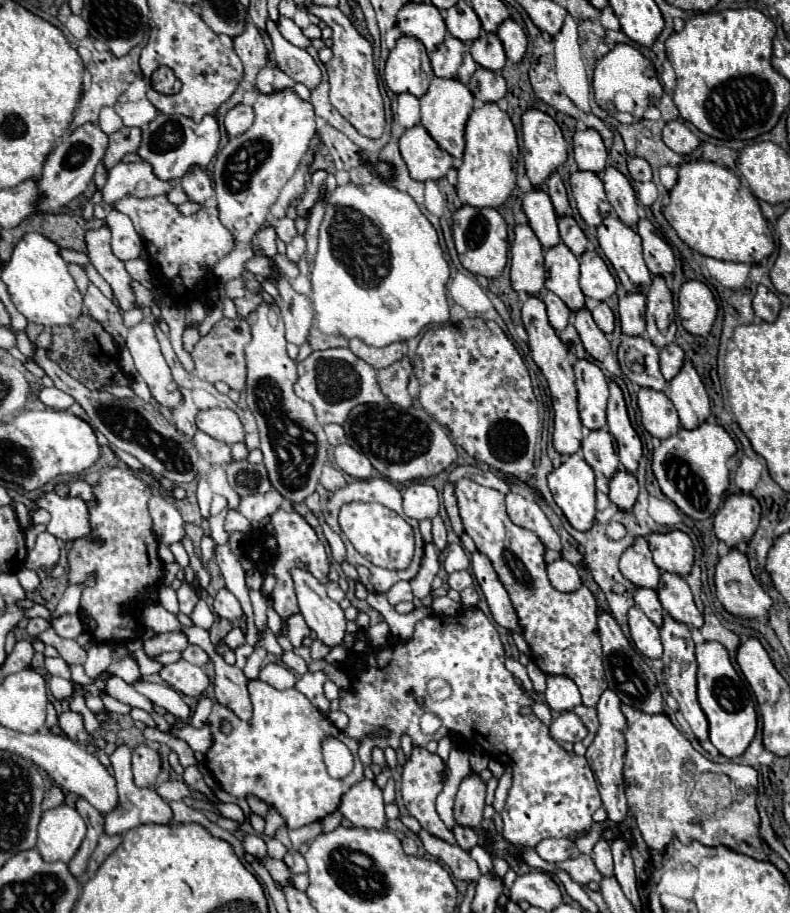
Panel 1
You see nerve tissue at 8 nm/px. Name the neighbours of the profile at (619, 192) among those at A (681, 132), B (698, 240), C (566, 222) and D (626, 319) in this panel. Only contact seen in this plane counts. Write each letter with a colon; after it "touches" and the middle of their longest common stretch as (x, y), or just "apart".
A: apart
B: apart
C: apart
D: apart

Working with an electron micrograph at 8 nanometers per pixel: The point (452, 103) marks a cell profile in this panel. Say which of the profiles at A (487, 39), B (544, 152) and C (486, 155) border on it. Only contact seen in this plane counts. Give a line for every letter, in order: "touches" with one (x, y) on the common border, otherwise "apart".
A: apart
B: apart
C: touches (463, 133)

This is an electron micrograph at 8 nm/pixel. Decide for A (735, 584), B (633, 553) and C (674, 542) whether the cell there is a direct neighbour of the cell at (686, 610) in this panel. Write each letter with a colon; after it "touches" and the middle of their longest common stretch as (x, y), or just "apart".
A: apart
B: touches (659, 580)
C: touches (674, 572)

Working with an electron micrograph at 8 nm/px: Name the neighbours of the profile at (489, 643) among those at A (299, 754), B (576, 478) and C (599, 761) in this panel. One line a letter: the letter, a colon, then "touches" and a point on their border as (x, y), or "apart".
A: touches (357, 748)
B: apart
C: touches (595, 779)

